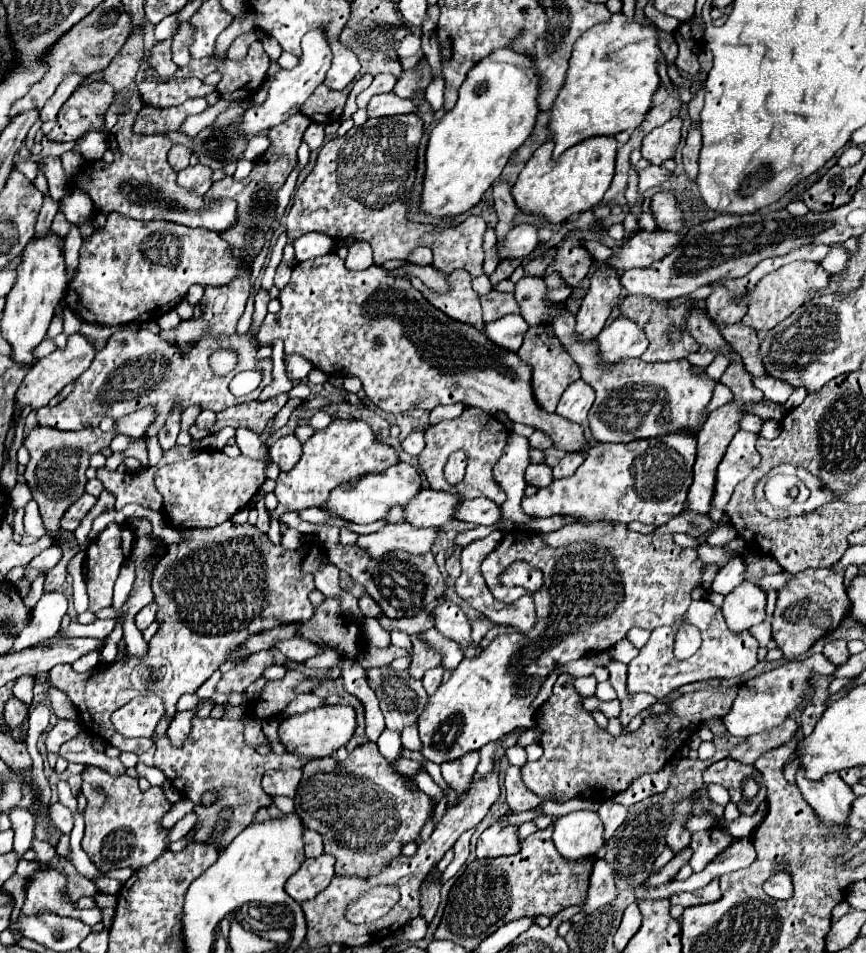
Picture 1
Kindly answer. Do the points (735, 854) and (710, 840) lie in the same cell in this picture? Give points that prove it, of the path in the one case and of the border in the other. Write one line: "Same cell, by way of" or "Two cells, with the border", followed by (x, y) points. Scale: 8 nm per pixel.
Two cells, with the border (694, 873), (699, 873), (700, 871), (703, 871), (719, 854), (722, 854), (734, 842), (734, 839)

